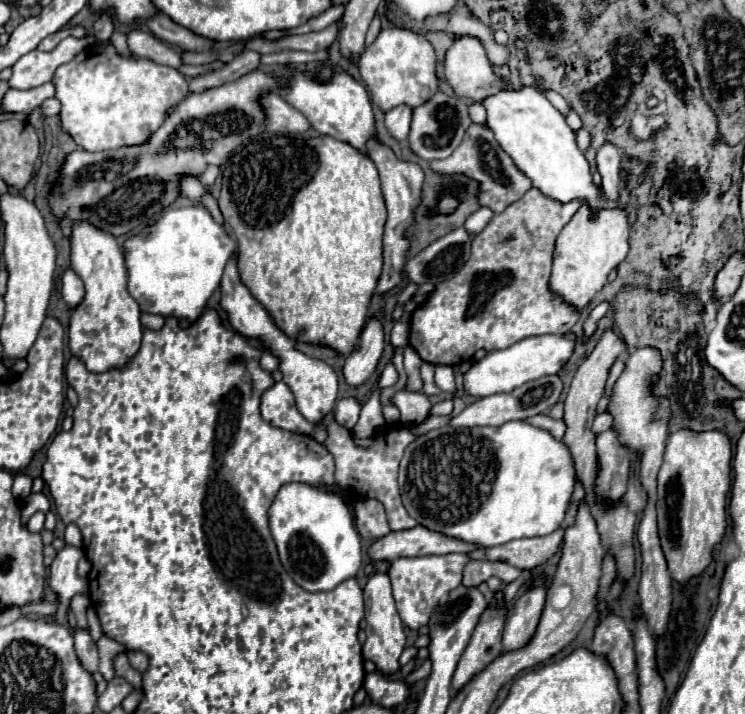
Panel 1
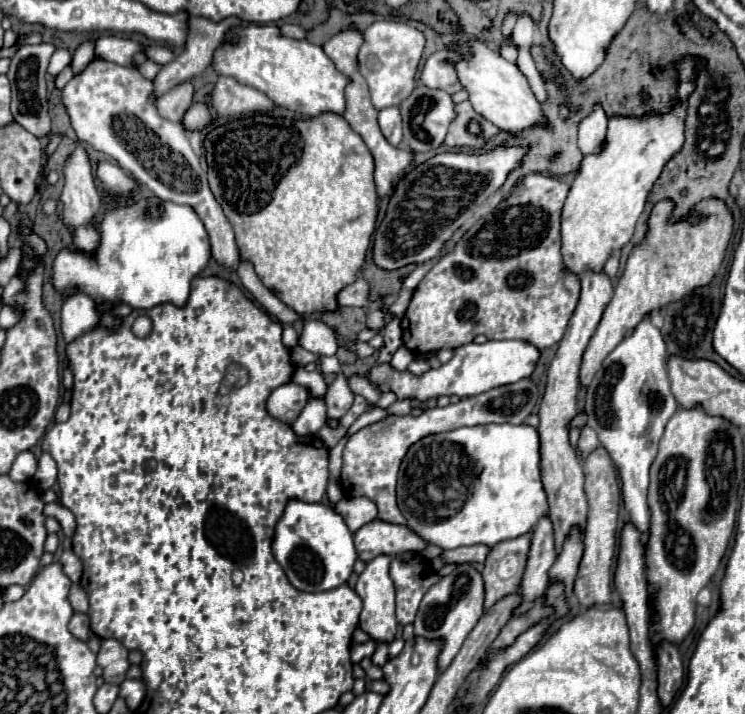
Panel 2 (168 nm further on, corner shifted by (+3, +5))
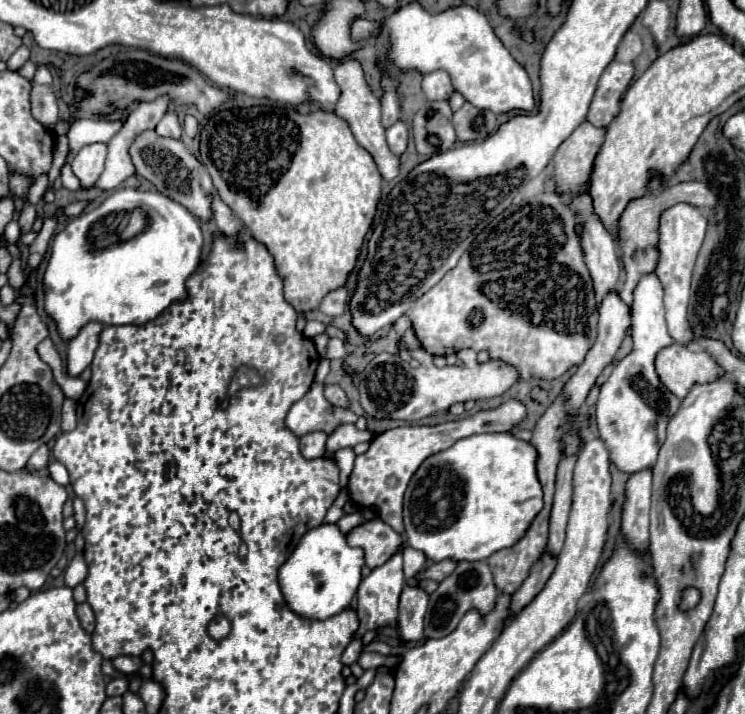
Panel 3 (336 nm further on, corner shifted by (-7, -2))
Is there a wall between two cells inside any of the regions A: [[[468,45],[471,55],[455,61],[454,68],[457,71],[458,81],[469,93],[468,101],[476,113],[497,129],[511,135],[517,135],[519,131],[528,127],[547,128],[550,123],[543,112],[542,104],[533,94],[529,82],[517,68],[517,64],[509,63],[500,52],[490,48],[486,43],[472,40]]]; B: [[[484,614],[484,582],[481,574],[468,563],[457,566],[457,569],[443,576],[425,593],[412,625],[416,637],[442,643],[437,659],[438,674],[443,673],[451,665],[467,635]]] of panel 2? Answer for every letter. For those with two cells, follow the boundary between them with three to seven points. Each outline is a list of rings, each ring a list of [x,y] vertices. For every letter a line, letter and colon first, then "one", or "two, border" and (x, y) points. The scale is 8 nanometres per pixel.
A: one
B: one

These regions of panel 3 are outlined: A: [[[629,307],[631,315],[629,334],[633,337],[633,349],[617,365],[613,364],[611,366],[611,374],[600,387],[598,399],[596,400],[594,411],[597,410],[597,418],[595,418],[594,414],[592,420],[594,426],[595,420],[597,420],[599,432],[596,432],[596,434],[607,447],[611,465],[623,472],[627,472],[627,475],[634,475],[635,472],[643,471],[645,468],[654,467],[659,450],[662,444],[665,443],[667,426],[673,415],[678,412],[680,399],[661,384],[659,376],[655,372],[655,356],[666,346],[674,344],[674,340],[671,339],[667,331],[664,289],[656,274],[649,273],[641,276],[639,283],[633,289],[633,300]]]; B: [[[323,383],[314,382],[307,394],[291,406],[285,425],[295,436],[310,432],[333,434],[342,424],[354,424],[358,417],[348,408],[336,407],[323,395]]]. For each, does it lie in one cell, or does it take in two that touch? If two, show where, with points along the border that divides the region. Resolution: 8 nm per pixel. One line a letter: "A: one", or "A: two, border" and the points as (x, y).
A: one
B: one

